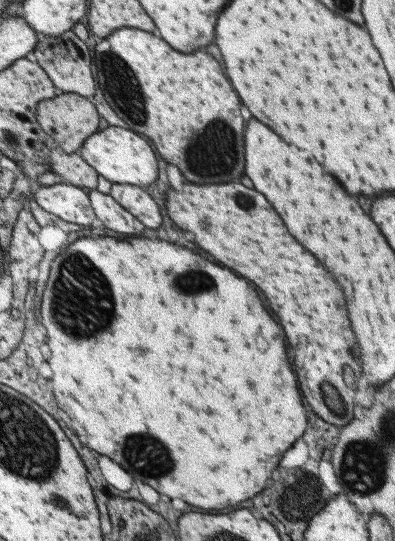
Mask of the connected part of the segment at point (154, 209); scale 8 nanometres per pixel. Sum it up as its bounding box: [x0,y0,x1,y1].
[110,183,162,228]

